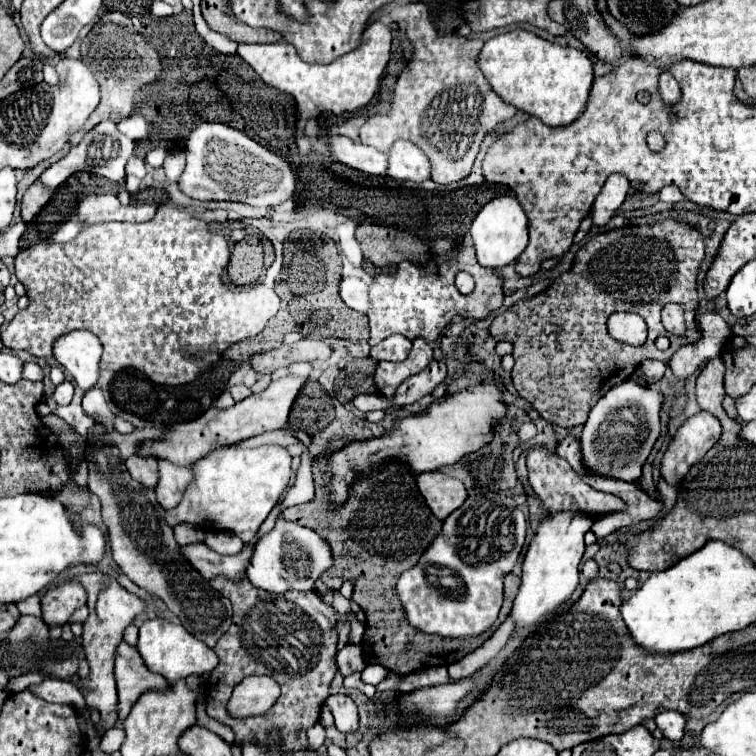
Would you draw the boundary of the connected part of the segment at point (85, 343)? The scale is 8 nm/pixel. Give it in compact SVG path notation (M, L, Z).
M71 331L61 335L53 345L53 357L73 375L83 391L93 389L99 381L101 353L99 337L89 331Z

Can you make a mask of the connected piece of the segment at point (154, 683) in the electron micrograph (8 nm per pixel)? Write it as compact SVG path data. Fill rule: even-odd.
M121 643L117 647L115 657L115 679L117 679L117 693L119 693L119 721L123 721L139 695L147 691L167 691L169 683L161 675L153 675L137 649L127 647Z

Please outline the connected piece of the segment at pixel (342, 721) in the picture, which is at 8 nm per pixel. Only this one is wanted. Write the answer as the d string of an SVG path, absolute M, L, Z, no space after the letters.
M337 693L337 695L329 695L325 705L329 707L329 711L335 717L335 727L341 733L349 733L355 731L359 727L359 717L357 717L357 705L353 703L353 699L349 695Z

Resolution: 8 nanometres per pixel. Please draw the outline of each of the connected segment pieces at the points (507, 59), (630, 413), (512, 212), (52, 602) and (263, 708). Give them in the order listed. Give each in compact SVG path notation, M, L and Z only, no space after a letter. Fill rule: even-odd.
M513 29L491 37L483 45L477 63L493 91L505 103L539 117L549 127L575 121L583 113L593 85L593 63L583 51L561 47L525 29Z
M623 381L621 385L615 385L611 391L607 391L591 409L589 419L579 435L585 467L607 477L637 481L641 477L641 467L661 431L661 401L661 393L641 387L633 381Z
M497 197L477 213L469 233L477 251L479 265L499 271L505 265L517 261L517 257L527 247L527 215L515 197Z
M65 583L55 589L49 589L41 597L43 621L47 625L63 625L79 607L85 605L85 601L85 589L79 583Z
M245 677L229 699L227 711L231 717L245 719L267 713L279 697L279 685L271 677Z

